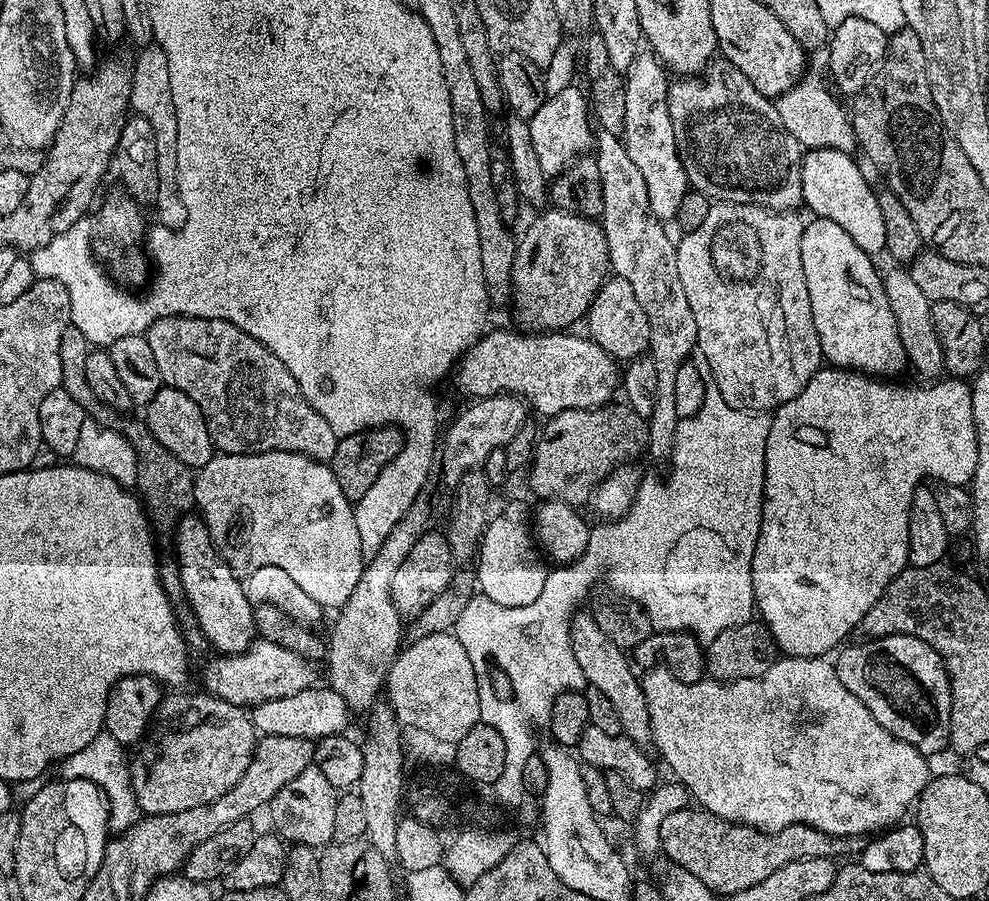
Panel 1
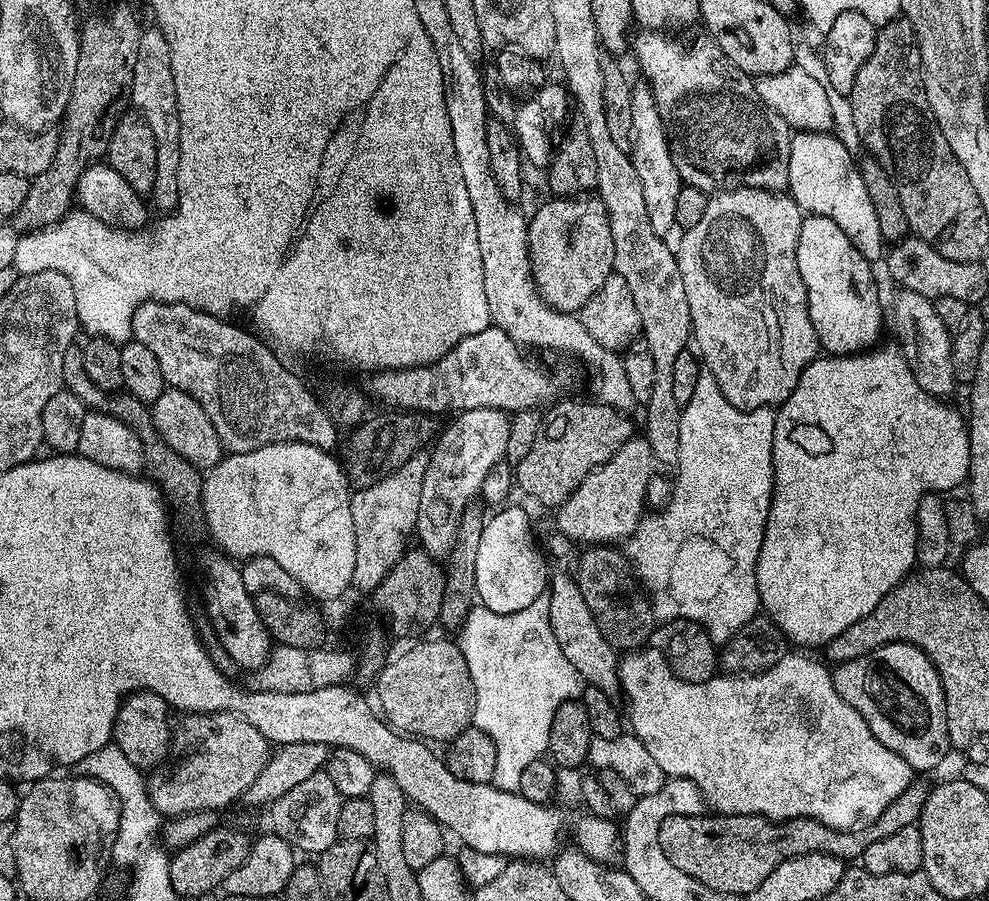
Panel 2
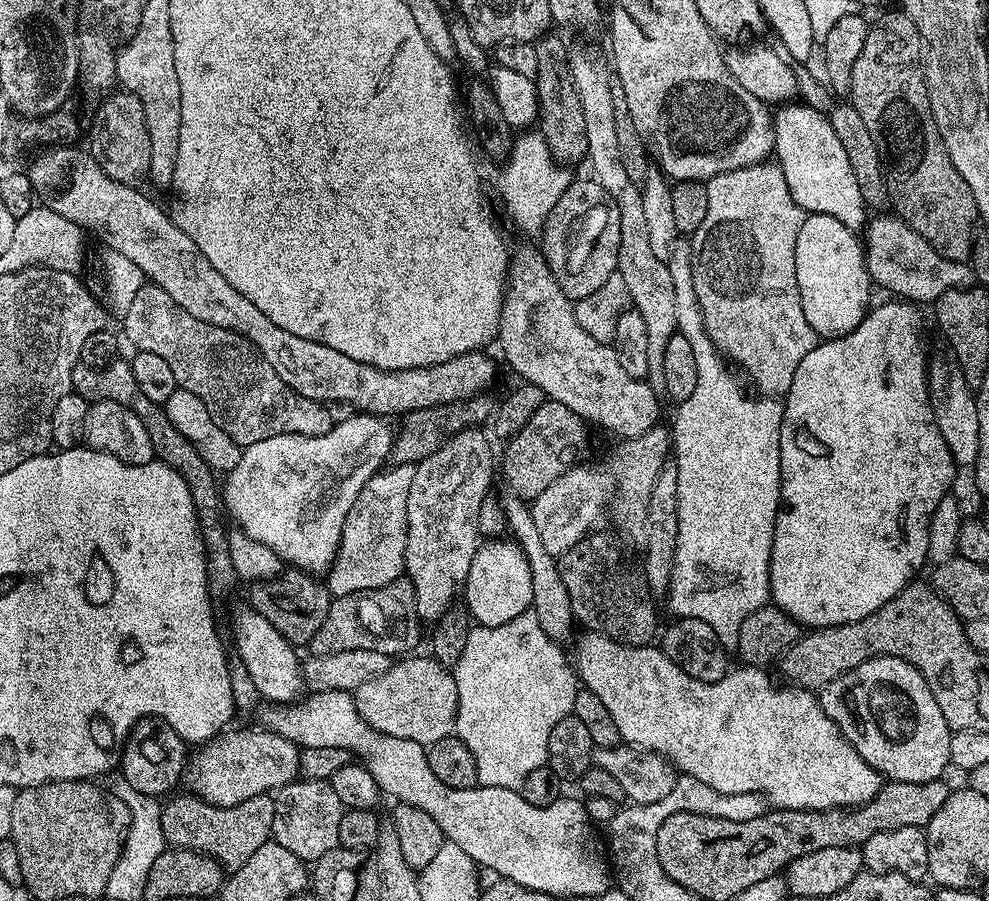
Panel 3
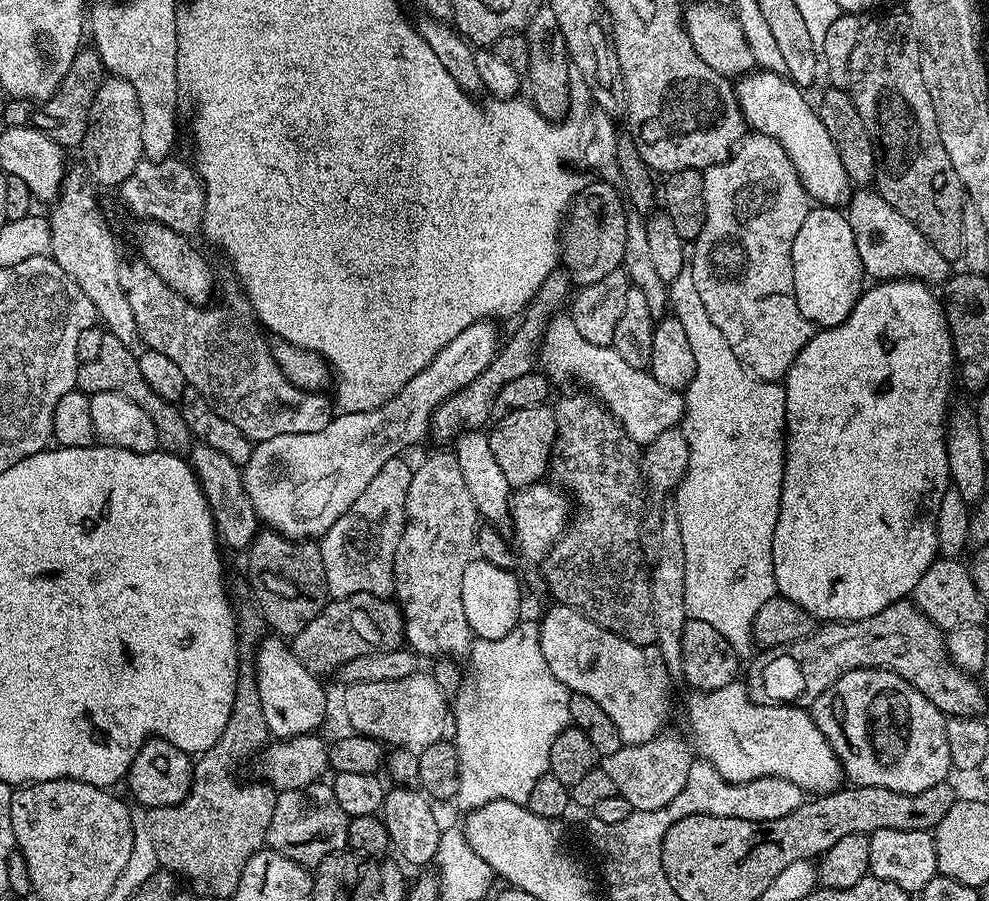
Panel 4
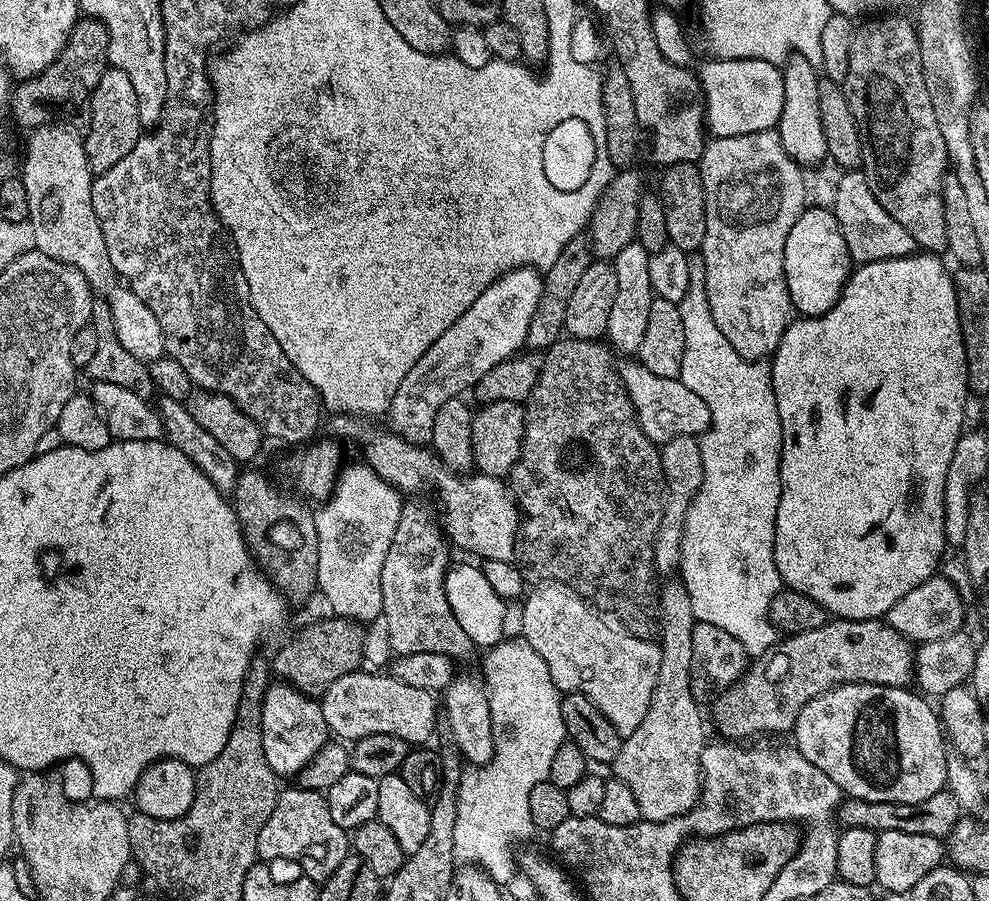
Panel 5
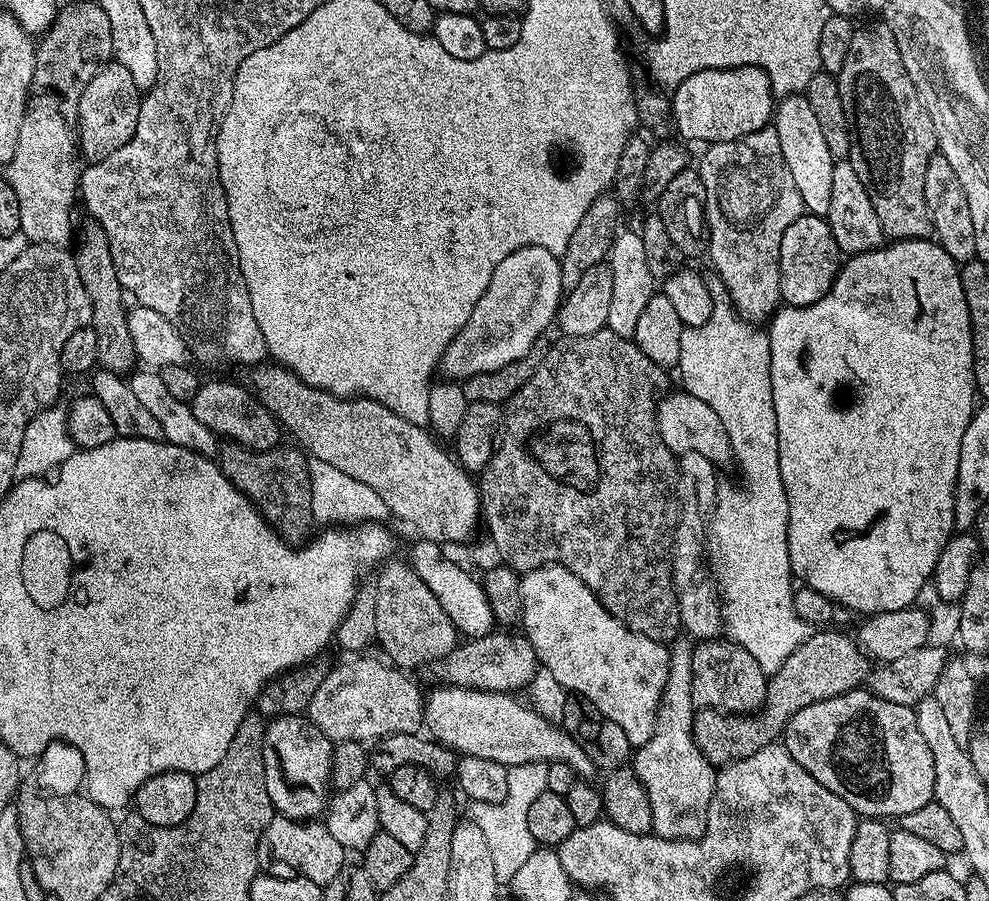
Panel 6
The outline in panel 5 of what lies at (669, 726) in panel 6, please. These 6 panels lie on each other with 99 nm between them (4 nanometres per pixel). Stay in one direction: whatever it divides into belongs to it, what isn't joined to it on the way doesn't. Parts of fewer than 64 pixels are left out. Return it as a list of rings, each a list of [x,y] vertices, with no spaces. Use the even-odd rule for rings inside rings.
[[[675,582],[676,584],[666,583],[660,588],[659,600],[659,616],[660,616],[660,631],[658,633],[658,643],[660,645],[660,665],[658,666],[658,682],[654,686],[654,694],[652,695],[652,704],[646,710],[646,718],[642,718],[642,726],[638,726],[638,730],[634,730],[634,734],[623,737],[620,741],[620,749],[618,750],[618,758],[614,758],[610,765],[611,775],[617,780],[626,782],[627,788],[634,794],[634,798],[638,802],[638,810],[640,811],[641,820],[649,820],[650,822],[666,822],[670,818],[678,818],[684,816],[696,805],[700,798],[700,763],[702,762],[702,750],[706,743],[704,737],[704,720],[706,724],[706,716],[702,713],[701,705],[696,703],[694,694],[690,690],[690,662],[694,659],[694,626],[696,619],[692,613],[690,606],[690,594],[684,589],[683,583]]]

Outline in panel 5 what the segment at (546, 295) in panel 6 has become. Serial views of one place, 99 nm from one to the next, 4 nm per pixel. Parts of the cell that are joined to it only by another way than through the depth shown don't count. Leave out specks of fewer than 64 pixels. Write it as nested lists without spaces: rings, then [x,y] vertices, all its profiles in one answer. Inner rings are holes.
[[[516,268],[505,276],[498,277],[485,292],[478,294],[478,302],[474,302],[474,306],[470,306],[470,310],[466,310],[466,314],[462,314],[462,318],[458,318],[458,322],[454,322],[454,326],[450,326],[450,330],[446,330],[446,334],[442,334],[442,338],[438,338],[438,342],[434,342],[434,346],[430,346],[430,350],[426,350],[426,354],[418,358],[418,362],[414,362],[410,374],[406,374],[402,386],[398,386],[390,402],[386,413],[387,427],[411,444],[427,445],[432,439],[438,409],[445,402],[463,397],[467,388],[468,391],[475,389],[482,374],[494,370],[494,366],[498,366],[503,360],[509,360],[525,347],[531,319],[534,318],[539,299],[542,298],[543,282],[544,277],[537,269]]]

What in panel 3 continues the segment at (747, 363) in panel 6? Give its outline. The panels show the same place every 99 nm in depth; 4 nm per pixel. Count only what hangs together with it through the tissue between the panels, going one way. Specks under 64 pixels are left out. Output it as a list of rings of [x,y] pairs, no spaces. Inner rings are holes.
[[[677,235],[674,242],[674,250],[667,260],[670,276],[674,282],[675,315],[677,318],[676,331],[679,335],[690,342],[694,350],[694,366],[698,366],[698,383],[694,386],[690,398],[679,401],[675,405],[676,417],[670,423],[672,434],[672,452],[674,453],[674,463],[678,470],[678,540],[676,542],[676,553],[672,563],[672,573],[670,574],[670,586],[666,603],[673,613],[673,617],[698,618],[718,634],[718,642],[729,650],[735,650],[738,646],[738,630],[742,630],[742,622],[754,614],[754,610],[764,607],[769,603],[770,593],[770,554],[772,553],[772,543],[774,542],[774,526],[776,516],[780,513],[780,435],[782,434],[782,418],[784,417],[784,406],[779,399],[744,393],[742,385],[736,381],[737,373],[726,363],[725,357],[717,352],[716,344],[706,334],[706,326],[702,322],[702,310],[698,306],[698,296],[694,294],[694,274],[692,270],[692,242],[687,235]]]

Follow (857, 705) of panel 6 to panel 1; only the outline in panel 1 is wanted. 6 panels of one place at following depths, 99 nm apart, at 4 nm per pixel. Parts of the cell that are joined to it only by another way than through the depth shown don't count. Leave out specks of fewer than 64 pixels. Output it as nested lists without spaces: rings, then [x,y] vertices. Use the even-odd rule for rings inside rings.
[[[890,634],[873,640],[864,638],[859,642],[861,644],[841,647],[840,657],[835,657],[836,673],[842,678],[842,686],[874,714],[878,726],[914,746],[924,757],[932,758],[935,752],[947,749],[952,691],[944,659],[922,642],[922,638],[906,634]]]

